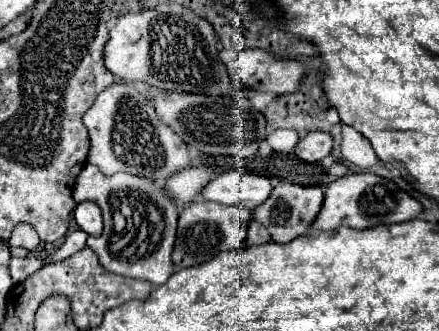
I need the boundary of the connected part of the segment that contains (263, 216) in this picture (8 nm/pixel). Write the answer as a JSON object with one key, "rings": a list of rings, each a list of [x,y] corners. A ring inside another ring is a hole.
{"rings":[[[280,181],[280,183],[274,185],[268,201],[262,203],[260,207],[256,207],[254,217],[270,231],[272,241],[288,243],[294,237],[310,233],[310,225],[312,225],[314,217],[318,215],[320,207],[322,207],[322,201],[324,201],[324,191],[320,187],[316,187],[316,185],[304,187],[304,185]]]}

